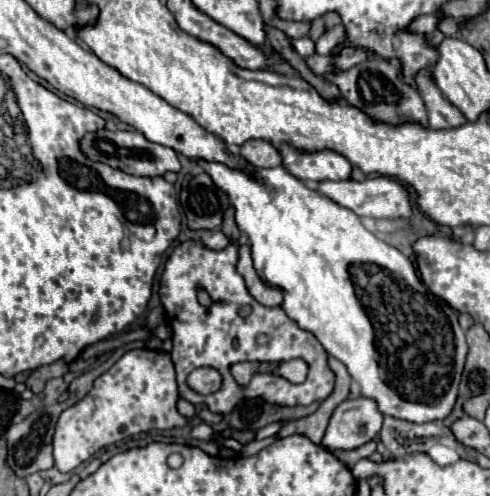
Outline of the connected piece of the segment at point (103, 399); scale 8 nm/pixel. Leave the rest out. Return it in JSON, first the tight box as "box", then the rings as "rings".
{"box":[52,347,188,471],"rings":[[[146,347],[128,351],[94,381],[90,393],[82,401],[68,407],[60,415],[52,443],[58,471],[74,471],[96,451],[116,441],[122,441],[124,437],[150,429],[164,431],[174,427],[186,427],[188,419],[178,413],[176,401],[178,385],[170,355]]]}

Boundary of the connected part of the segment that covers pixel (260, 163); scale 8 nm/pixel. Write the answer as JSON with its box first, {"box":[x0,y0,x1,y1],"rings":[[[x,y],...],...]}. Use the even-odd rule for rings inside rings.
{"box":[240,141,282,167],"rings":[[[246,141],[240,147],[240,155],[254,167],[278,167],[278,165],[282,165],[280,151],[268,141]]]}

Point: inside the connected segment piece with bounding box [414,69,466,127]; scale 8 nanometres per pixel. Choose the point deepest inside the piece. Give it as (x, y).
(441, 112)

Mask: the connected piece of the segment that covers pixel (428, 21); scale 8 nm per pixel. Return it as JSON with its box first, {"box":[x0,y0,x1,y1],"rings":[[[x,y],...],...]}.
{"box":[408,15,438,33],"rings":[[[418,15],[410,21],[408,31],[412,33],[432,33],[436,31],[436,23],[438,23],[438,15]]]}

